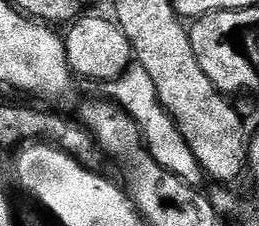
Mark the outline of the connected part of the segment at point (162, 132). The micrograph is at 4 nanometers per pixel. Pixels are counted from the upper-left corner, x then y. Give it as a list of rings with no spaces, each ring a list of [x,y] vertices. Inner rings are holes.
[[[132,62],[126,72],[114,81],[102,82],[99,89],[100,94],[112,102],[120,104],[140,127],[142,138],[147,140],[146,147],[149,155],[153,156],[156,163],[165,171],[177,175],[181,180],[191,187],[200,188],[202,182],[206,182],[205,171],[197,162],[191,147],[187,145],[186,139],[178,129],[178,125],[171,118],[170,113],[162,105],[158,90],[155,89],[155,81],[151,73],[147,71],[142,63]],[[157,127],[157,132],[153,131]]]

